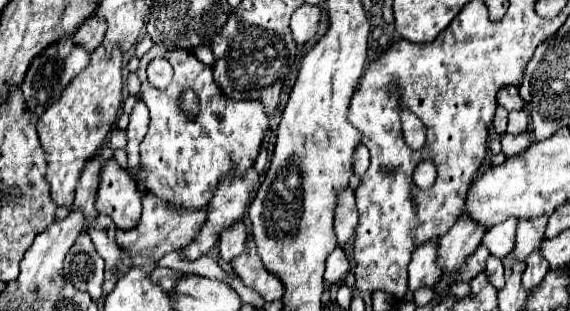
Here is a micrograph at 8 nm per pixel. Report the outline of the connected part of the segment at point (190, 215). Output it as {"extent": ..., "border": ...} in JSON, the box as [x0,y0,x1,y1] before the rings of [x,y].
{"extent":[117,193,207,273],"border":[[[145,193],[143,195],[143,215],[139,219],[139,225],[129,231],[117,231],[117,241],[123,249],[129,251],[133,265],[141,267],[145,273],[151,273],[155,269],[155,263],[169,251],[183,249],[191,239],[195,239],[199,227],[203,227],[203,219],[207,219],[207,207],[199,211],[187,211],[183,207],[175,207],[173,203],[163,203],[163,199],[155,199],[155,195]]]}

